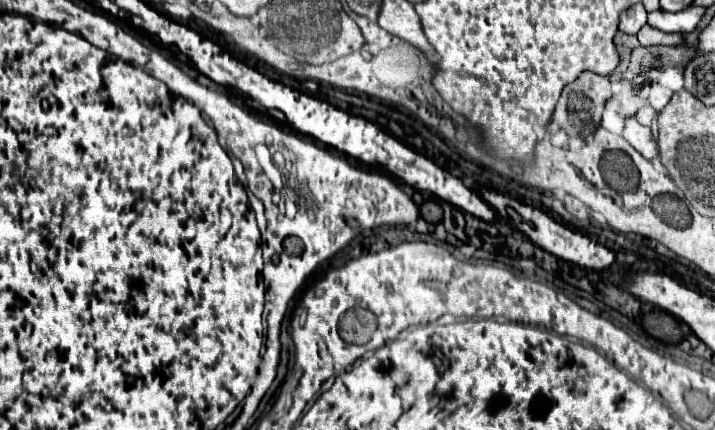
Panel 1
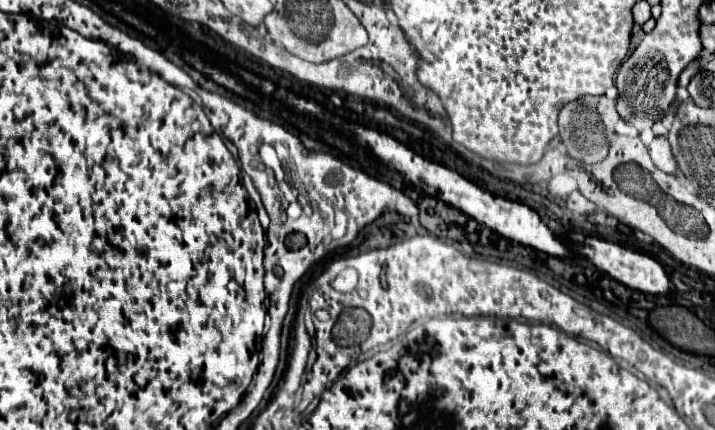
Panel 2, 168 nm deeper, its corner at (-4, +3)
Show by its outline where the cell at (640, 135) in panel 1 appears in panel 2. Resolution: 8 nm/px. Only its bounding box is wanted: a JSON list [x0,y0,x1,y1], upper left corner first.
[650,136,678,174]

